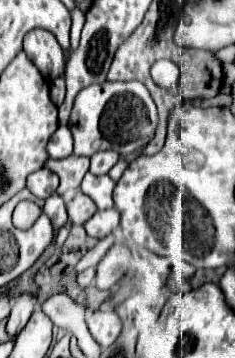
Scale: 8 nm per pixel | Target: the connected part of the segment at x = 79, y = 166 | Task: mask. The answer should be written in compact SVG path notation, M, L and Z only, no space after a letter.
M70 155L70 157L64 157L64 159L50 159L50 161L46 163L46 167L60 177L58 195L64 195L64 193L74 191L74 189L80 187L84 175L88 173L90 159L88 159L88 157Z

